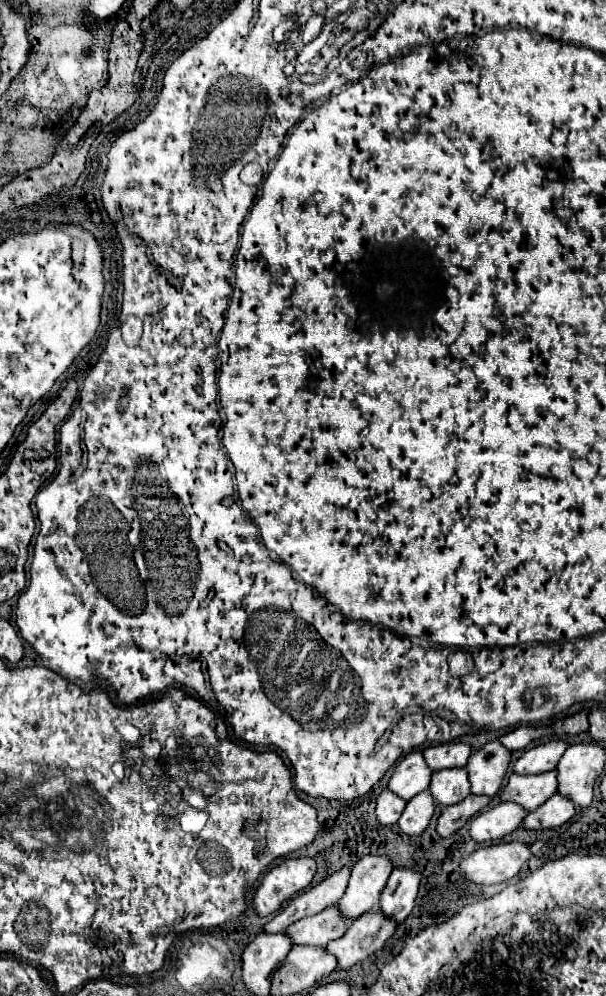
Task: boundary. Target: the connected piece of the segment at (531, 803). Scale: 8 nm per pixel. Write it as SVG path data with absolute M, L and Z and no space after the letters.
M557 771L541 775L511 775L507 787L501 791L503 801L515 801L525 811L533 811L557 793Z

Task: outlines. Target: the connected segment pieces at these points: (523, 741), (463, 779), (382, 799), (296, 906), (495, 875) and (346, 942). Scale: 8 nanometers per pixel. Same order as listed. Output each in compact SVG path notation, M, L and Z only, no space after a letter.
M517 727L509 733L505 733L503 737L499 737L499 741L509 749L509 751L517 751L517 749L525 749L533 739L541 737L537 727Z
M445 769L433 773L431 787L435 801L441 805L455 805L461 803L471 793L469 775L465 769Z
M383 789L383 793L377 797L377 809L375 809L379 823L383 823L383 825L397 823L405 805L407 803L399 795L395 795L389 789Z
M341 867L333 875L325 877L321 883L317 883L317 885L305 889L303 893L299 893L297 897L293 897L281 913L277 913L269 923L265 923L265 931L283 933L297 919L315 915L315 913L323 911L327 905L337 903L341 899L341 895L345 893L349 875L351 875L351 867Z
M513 841L513 843L495 843L487 847L479 847L469 857L461 861L461 871L465 879L481 885L495 885L515 877L523 863L531 859L529 843Z
M371 909L365 915L353 919L347 933L339 939L333 939L327 945L327 951L337 957L341 969L349 969L381 949L385 941L395 933L395 929L397 923L385 917L381 909Z

